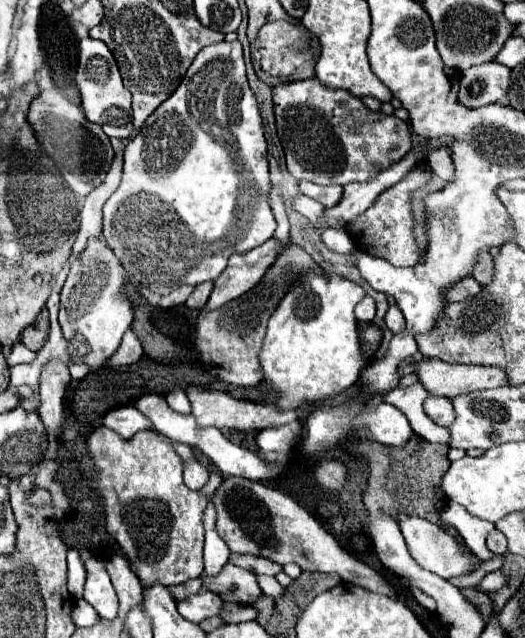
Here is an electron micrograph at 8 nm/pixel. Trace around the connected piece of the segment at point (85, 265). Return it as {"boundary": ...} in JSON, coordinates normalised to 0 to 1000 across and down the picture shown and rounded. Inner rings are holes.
{"boundary":[[[198,373],[175,376],[137,414],[114,464],[114,511],[130,533],[126,552],[141,571],[164,571],[175,583],[190,580],[229,542],[255,498],[251,476],[236,461],[236,442],[232,411],[206,392]],[[160,433],[168,433],[168,439],[160,439]]]}

